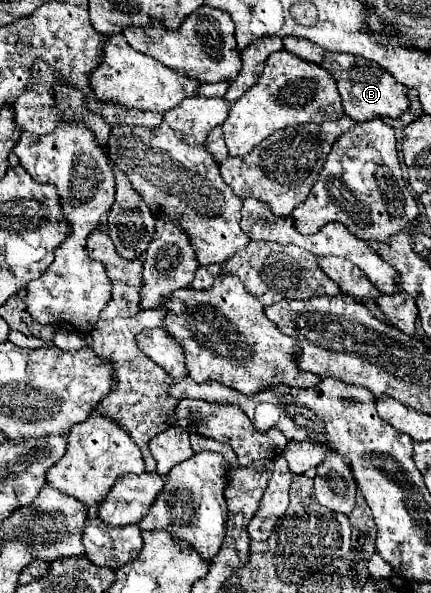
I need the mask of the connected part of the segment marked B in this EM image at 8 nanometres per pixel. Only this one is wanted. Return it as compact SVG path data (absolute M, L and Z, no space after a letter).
M288 37L284 39L284 49L292 55L298 55L300 59L306 59L310 63L320 65L332 77L336 79L340 97L342 97L342 107L348 117L352 117L358 123L376 119L376 117L400 117L408 109L408 99L406 99L406 87L396 83L392 75L388 75L384 69L380 69L376 63L360 57L360 55L348 55L348 53L332 53L322 47L316 47L316 43L308 43L308 39L296 39Z

